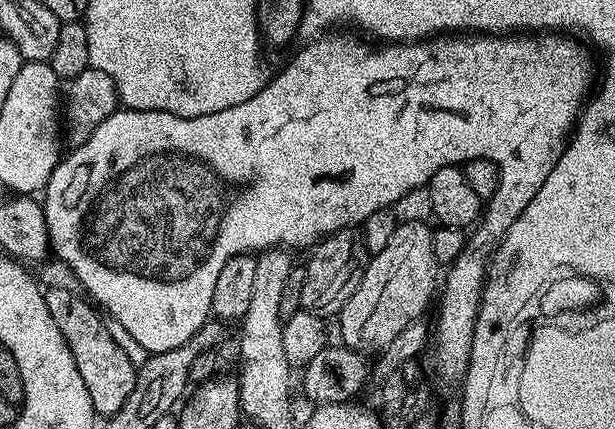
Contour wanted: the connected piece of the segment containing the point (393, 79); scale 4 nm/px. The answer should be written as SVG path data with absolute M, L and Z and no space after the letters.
M447 33L442 37L422 41L387 43L380 46L383 47L380 51L374 51L369 44L362 43L359 39L342 39L341 36L334 35L308 42L311 44L297 52L295 59L284 65L280 75L272 74L256 95L249 97L249 101L241 101L241 105L233 105L233 109L221 109L221 113L205 113L201 117L177 117L173 113L160 111L116 109L109 117L105 117L105 121L101 121L97 129L93 129L87 140L71 149L75 151L68 155L66 152L60 158L41 192L51 251L56 260L72 267L80 279L82 290L86 293L88 291L96 299L94 302L110 318L117 320L138 344L143 345L150 353L177 349L183 342L196 338L202 332L199 330L211 315L213 289L217 286L217 276L221 269L225 269L225 261L235 255L262 253L273 247L314 248L331 232L362 225L369 213L394 208L395 202L405 197L409 189L426 187L437 169L462 165L470 159L488 159L499 170L497 193L486 200L485 218L470 232L467 248L463 250L461 257L457 257L457 261L446 268L447 280L444 283L442 280L441 290L437 295L439 316L435 321L433 319L433 346L429 351L435 362L436 373L445 382L462 380L470 364L475 318L479 316L479 299L483 295L483 280L489 274L487 250L503 240L503 235L511 228L513 221L517 221L517 217L521 217L533 197L537 197L541 185L545 185L545 177L553 173L557 161L566 152L569 136L580 122L581 112L588 98L587 90L591 87L591 59L587 56L586 49L578 43L580 40L567 33Z

